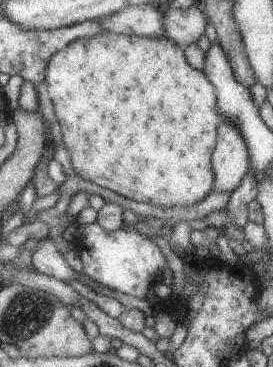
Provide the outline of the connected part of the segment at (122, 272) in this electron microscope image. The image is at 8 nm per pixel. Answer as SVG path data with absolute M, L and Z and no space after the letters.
M97 222L87 224L83 247L91 251L91 256L95 259L95 267L91 269L85 267L85 273L97 279L95 283L137 299L144 299L149 285L155 283L155 277L168 267L165 257L153 240L149 236L139 234L135 229L126 232L121 230L106 232L97 225Z

